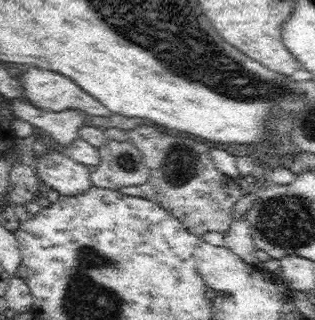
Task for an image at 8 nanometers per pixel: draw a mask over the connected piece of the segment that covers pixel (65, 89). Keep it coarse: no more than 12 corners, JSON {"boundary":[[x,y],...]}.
{"boundary":[[31,66],[19,78],[37,108],[112,114],[63,74]]}

